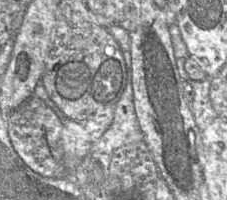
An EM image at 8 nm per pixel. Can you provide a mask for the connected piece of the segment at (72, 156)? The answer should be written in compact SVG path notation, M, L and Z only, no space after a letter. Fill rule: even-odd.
M73 119L63 122L62 147L67 174L72 173L76 166L89 155L91 145L82 122Z

